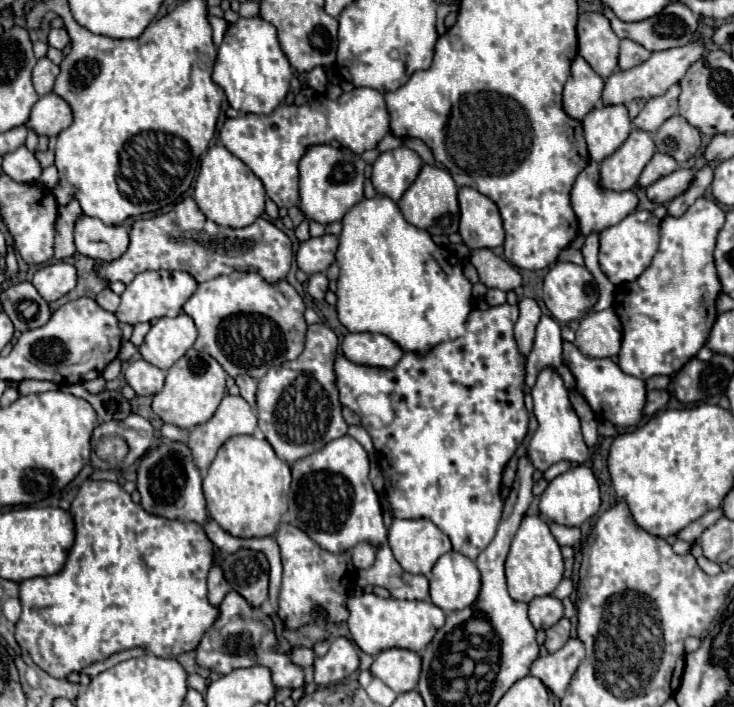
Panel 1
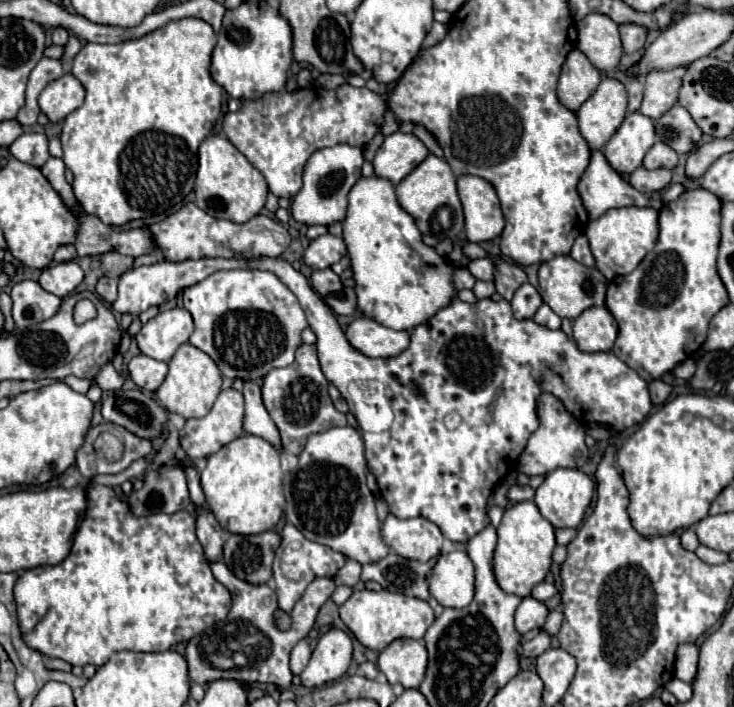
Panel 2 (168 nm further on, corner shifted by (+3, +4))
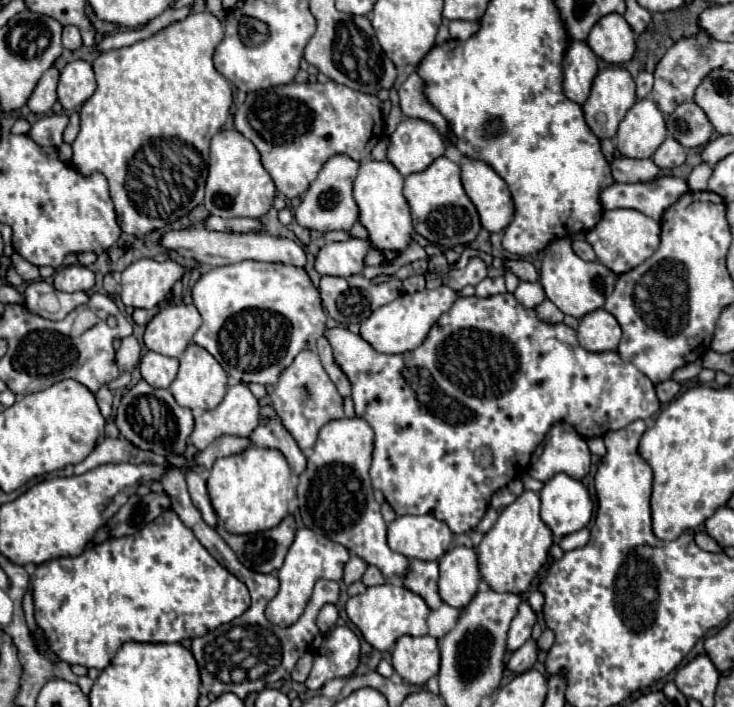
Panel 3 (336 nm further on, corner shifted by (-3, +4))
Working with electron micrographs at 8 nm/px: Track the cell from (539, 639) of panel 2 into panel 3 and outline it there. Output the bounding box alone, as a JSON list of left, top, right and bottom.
[505,640,537,674]

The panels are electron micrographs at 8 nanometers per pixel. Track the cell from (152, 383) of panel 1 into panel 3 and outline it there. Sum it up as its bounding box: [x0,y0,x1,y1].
[139,352,179,388]

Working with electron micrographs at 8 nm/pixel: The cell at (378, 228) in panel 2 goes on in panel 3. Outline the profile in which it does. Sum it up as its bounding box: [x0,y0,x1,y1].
[355,160,413,252]

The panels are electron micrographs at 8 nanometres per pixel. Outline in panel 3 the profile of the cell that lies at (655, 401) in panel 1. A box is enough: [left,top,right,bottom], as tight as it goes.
[657,380,679,404]

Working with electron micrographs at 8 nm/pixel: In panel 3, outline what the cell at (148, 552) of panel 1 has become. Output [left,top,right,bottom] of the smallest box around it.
[31,510,251,670]

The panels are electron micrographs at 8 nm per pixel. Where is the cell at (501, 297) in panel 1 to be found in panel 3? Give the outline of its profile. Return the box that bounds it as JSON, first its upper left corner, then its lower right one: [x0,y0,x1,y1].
[475,278,507,298]

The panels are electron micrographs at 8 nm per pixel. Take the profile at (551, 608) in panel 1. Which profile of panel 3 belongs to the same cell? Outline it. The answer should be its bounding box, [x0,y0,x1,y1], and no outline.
[507,602,535,652]

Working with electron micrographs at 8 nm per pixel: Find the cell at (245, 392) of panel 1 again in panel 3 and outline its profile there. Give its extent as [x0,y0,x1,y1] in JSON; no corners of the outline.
[249,406,307,476]

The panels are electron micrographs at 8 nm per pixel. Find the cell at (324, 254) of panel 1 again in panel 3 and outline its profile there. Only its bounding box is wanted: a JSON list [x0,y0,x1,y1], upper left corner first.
[315,238,371,276]

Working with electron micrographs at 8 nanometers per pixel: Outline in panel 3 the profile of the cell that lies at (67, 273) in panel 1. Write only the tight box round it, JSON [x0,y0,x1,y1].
[55,266,95,292]

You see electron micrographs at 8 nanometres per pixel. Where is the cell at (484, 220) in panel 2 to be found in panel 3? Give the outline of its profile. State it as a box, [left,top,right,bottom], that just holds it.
[461,156,513,232]

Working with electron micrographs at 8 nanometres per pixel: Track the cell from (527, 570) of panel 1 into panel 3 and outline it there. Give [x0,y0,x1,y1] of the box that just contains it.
[477,490,553,594]

